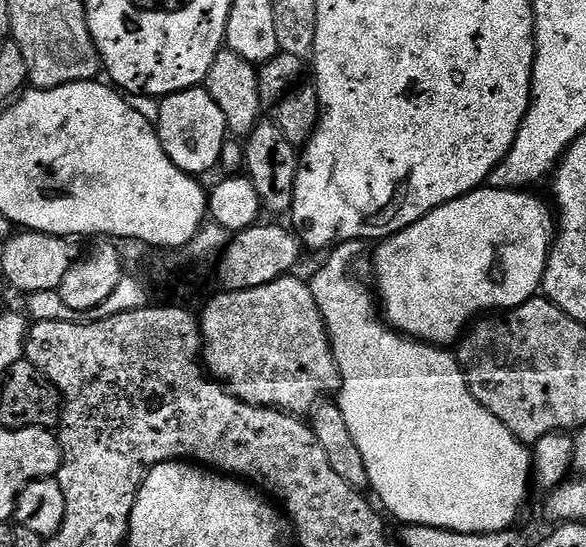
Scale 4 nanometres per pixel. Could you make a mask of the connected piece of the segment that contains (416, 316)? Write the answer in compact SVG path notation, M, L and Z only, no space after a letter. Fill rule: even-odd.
M485 185L468 195L458 197L422 217L414 225L402 229L397 235L377 242L376 256L372 259L372 271L376 274L375 290L378 292L378 303L382 308L383 318L389 327L394 331L399 331L401 335L406 335L420 340L422 343L430 343L433 347L451 348L467 332L470 324L477 317L485 313L503 313L510 307L522 305L527 299L533 298L541 290L544 282L544 270L548 267L548 255L552 251L554 242L554 211L527 190L523 191L499 191L495 185Z

